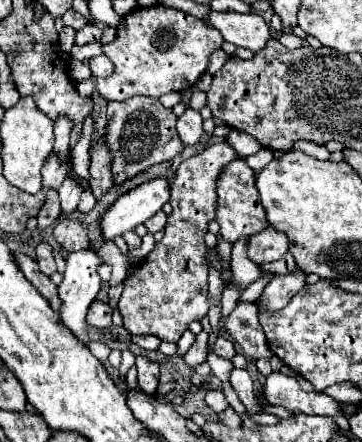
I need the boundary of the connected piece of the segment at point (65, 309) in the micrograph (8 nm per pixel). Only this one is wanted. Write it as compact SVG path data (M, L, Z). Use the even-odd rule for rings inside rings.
M83 249L83 251L73 251L69 257L67 257L67 267L65 267L65 273L63 273L63 281L61 285L57 287L57 293L61 297L61 307L59 307L59 315L61 315L61 321L65 327L69 327L73 331L73 335L81 341L81 343L89 343L89 337L87 337L87 321L85 321L85 315L87 315L87 309L89 305L95 301L97 293L99 293L99 287L101 287L101 279L97 275L97 267L101 265L101 259L95 251L91 249Z

